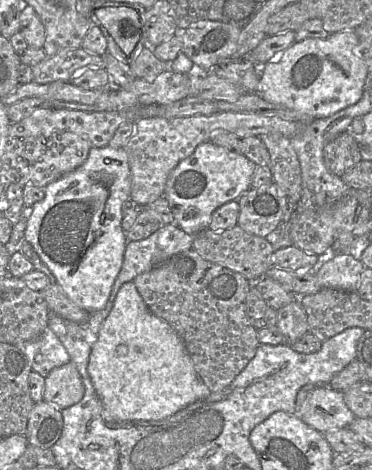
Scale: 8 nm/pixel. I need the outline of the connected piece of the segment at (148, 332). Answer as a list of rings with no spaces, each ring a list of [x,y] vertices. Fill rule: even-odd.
[[[133,281],[118,291],[91,349],[87,371],[104,409],[119,422],[162,420],[211,392],[197,375],[182,338],[149,310]]]

